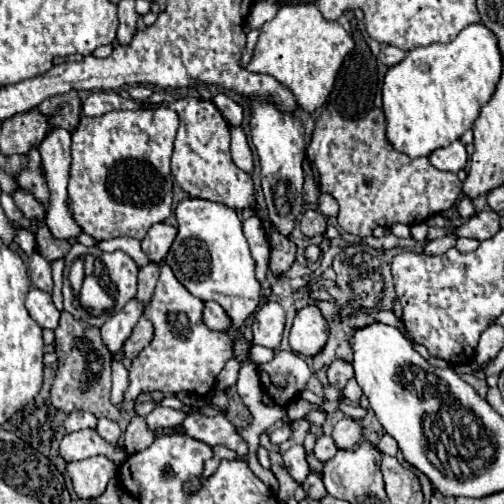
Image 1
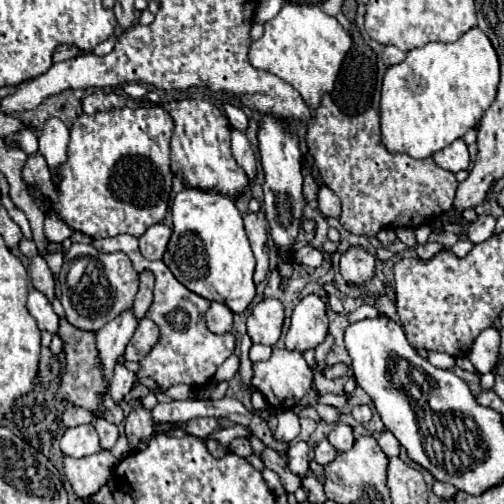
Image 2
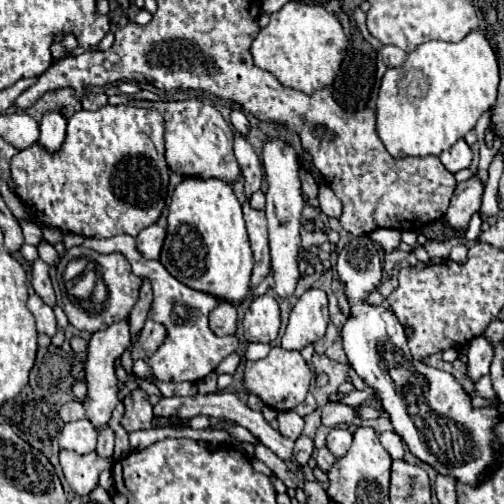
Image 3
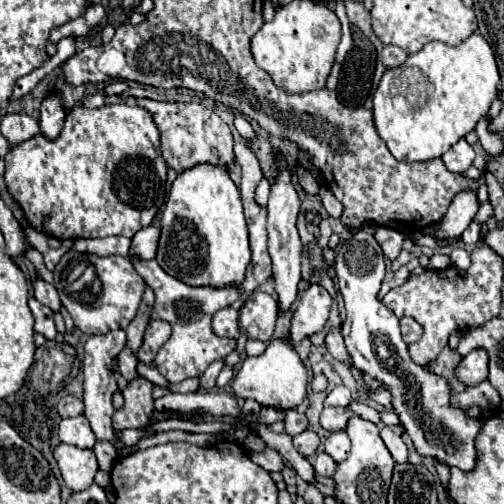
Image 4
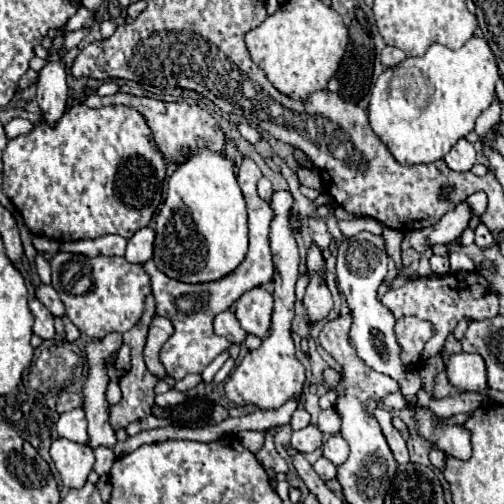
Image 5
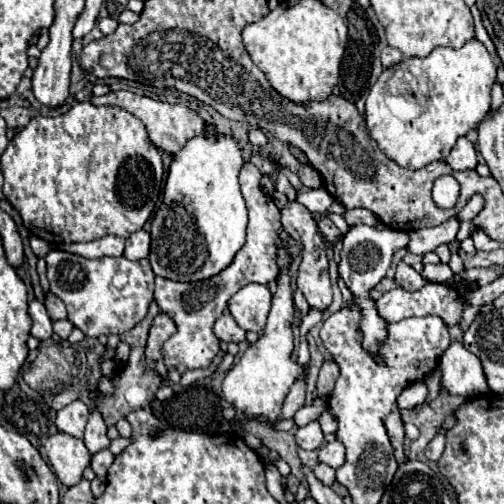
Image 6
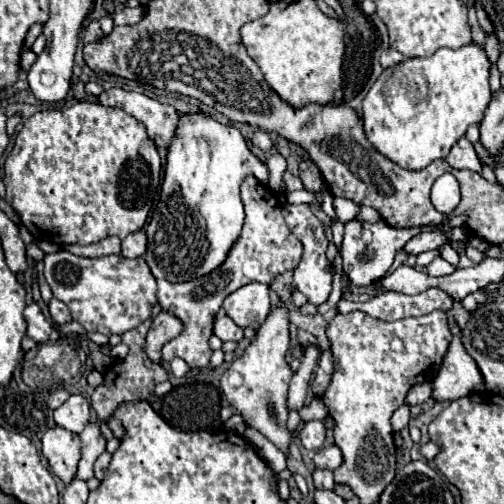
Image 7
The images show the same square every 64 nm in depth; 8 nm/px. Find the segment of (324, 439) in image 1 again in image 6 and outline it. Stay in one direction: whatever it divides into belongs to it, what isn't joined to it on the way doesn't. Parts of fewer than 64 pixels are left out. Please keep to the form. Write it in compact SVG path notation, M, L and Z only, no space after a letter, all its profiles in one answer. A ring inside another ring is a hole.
M316 464L316 468L314 468L314 474L316 474L316 478L318 480L322 480L326 486L330 486L332 482L334 482L334 470L332 468L328 468L328 464Z

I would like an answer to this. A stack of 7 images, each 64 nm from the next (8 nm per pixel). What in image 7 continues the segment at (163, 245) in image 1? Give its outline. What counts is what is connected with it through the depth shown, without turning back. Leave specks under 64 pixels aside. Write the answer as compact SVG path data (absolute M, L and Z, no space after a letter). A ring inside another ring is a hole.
M142 230L134 232L134 234L128 234L122 240L122 256L124 258L140 258L146 252L146 244L148 244L148 240L146 240Z

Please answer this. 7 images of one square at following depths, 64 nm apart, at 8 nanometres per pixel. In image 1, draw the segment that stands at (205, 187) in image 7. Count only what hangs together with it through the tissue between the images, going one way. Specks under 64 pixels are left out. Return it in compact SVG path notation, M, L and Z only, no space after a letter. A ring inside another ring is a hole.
M188 198L178 204L176 220L178 236L164 262L192 296L200 300L214 300L226 310L232 320L230 328L236 332L236 338L232 340L232 354L240 364L252 362L252 344L242 334L242 326L260 304L260 282L254 276L254 260L244 240L242 222L236 210L216 202Z

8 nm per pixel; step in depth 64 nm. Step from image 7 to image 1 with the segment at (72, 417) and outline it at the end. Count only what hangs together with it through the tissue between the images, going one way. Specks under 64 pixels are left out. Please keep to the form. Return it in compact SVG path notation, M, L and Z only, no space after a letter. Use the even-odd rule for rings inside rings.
M80 430L64 436L60 442L60 456L66 462L86 460L92 456L108 456L116 466L120 466L128 454L120 450L118 444L108 444L96 430Z

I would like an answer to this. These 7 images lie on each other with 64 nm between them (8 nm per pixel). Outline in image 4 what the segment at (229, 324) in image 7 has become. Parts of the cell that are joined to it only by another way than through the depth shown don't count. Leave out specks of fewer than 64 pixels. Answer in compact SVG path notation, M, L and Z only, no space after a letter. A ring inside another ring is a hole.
M234 306L222 308L212 316L212 330L218 336L228 336L228 338L238 338L238 310Z

